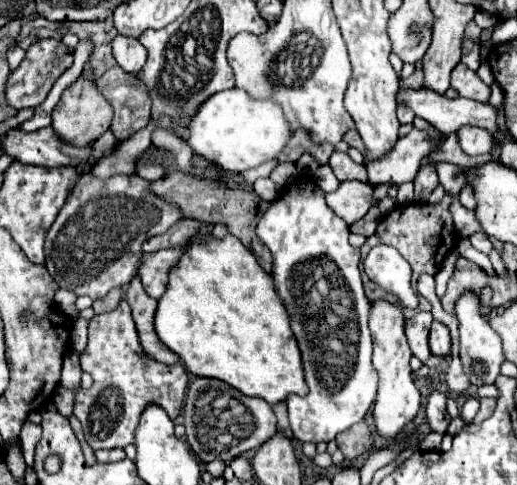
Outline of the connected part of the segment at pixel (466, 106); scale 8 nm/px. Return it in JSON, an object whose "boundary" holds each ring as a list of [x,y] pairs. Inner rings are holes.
{"boundary":[[[424,86],[424,88],[400,88],[398,90],[398,106],[410,108],[416,116],[420,116],[426,122],[430,122],[432,126],[436,126],[442,134],[456,132],[466,124],[482,126],[482,128],[488,128],[492,134],[496,134],[496,110],[484,102],[476,102],[476,100],[462,98],[462,96],[448,98],[446,94],[438,94],[432,88]]]}

